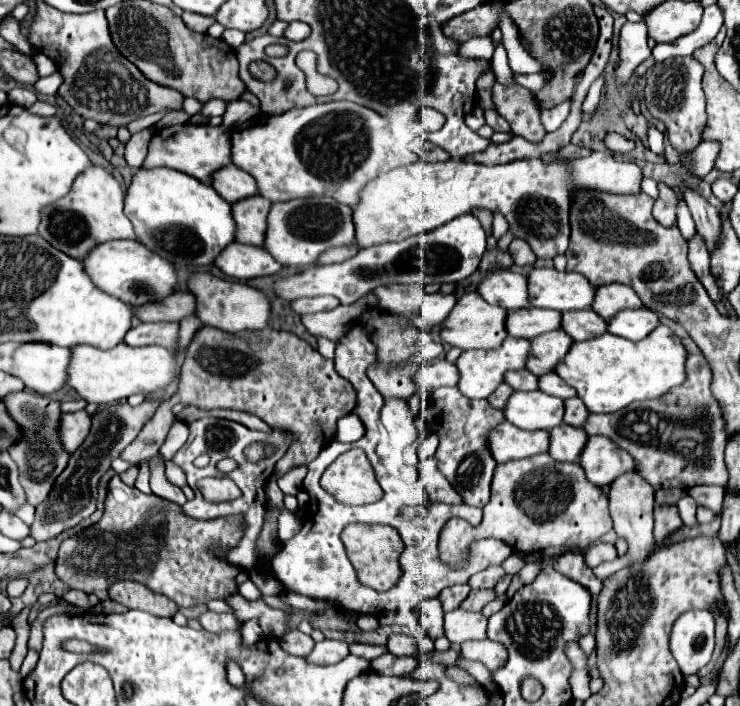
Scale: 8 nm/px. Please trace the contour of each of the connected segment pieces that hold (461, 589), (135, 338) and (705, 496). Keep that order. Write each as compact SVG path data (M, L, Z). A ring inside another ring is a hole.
M458 584L458 586L450 586L448 590L442 590L438 598L442 600L444 612L456 610L464 602L464 598L468 596L468 592L470 592L470 586L468 584Z
M150 322L138 324L128 330L124 342L128 346L148 346L158 344L168 348L172 354L178 354L178 322Z
M694 486L694 488L688 488L688 494L696 500L696 504L710 508L714 514L722 510L724 488L720 486Z

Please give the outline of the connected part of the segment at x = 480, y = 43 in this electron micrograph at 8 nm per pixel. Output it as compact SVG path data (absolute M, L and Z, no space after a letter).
M490 36L470 38L468 42L464 42L458 48L458 56L466 58L466 60L486 60L486 62L490 62L492 54L494 54L494 46L492 46Z

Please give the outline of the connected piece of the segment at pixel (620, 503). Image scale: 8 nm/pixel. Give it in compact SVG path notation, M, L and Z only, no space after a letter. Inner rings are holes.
M626 472L622 476L618 476L610 490L608 490L608 496L610 496L610 516L614 520L614 532L620 534L620 536L632 536L632 540L628 542L630 548L626 552L626 556L622 558L616 558L612 562L602 562L600 566L594 568L594 576L596 578L608 578L608 574L614 574L616 570L624 568L624 566L630 566L632 562L642 562L644 558L648 558L648 554L652 554L654 550L654 536L652 536L652 508L654 508L654 488L644 482L644 478L640 478L640 474L636 472Z

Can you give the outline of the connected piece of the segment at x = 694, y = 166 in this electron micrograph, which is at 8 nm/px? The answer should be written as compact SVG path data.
M702 142L686 160L684 164L694 172L694 176L704 178L714 167L718 150L718 142Z

